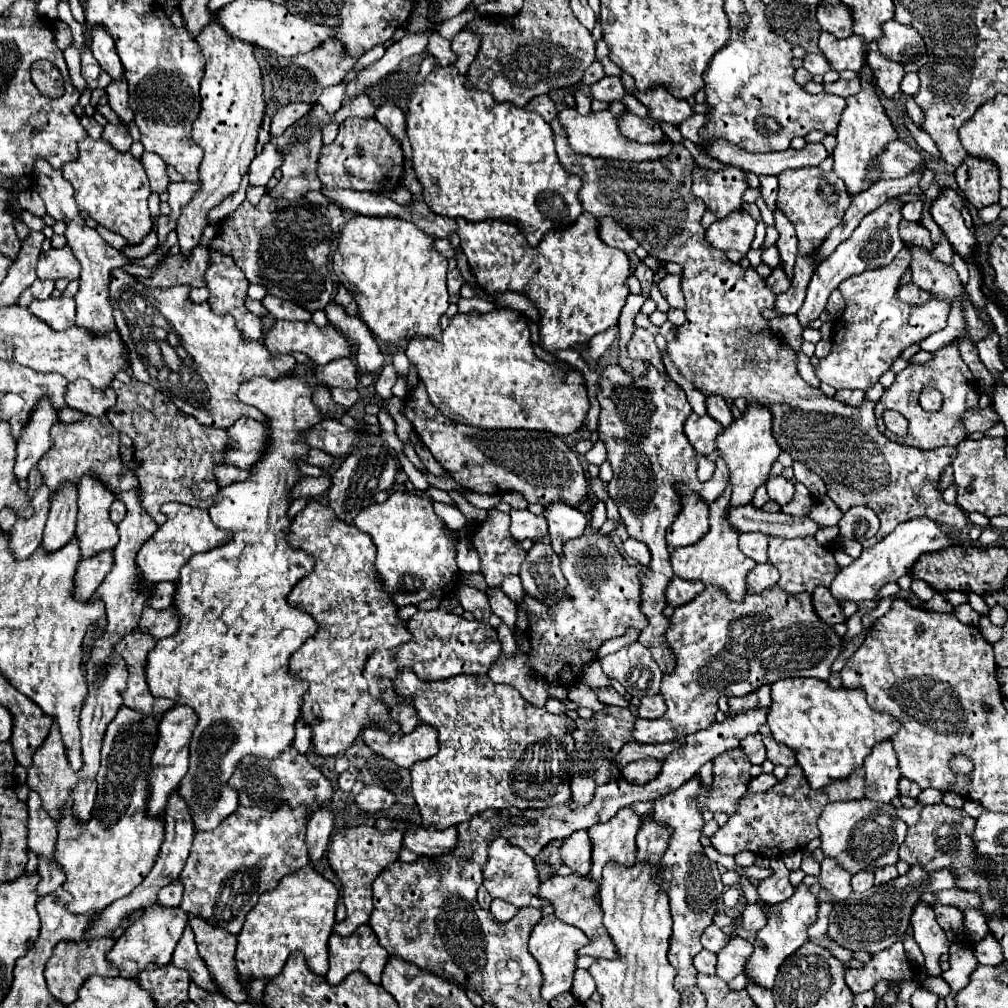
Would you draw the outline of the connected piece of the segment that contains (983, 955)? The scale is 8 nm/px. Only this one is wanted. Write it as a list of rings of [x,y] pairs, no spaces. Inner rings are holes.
[[[991,932],[983,940],[973,944],[973,954],[979,964],[997,966],[1003,962],[1003,948],[999,948],[999,942]]]

